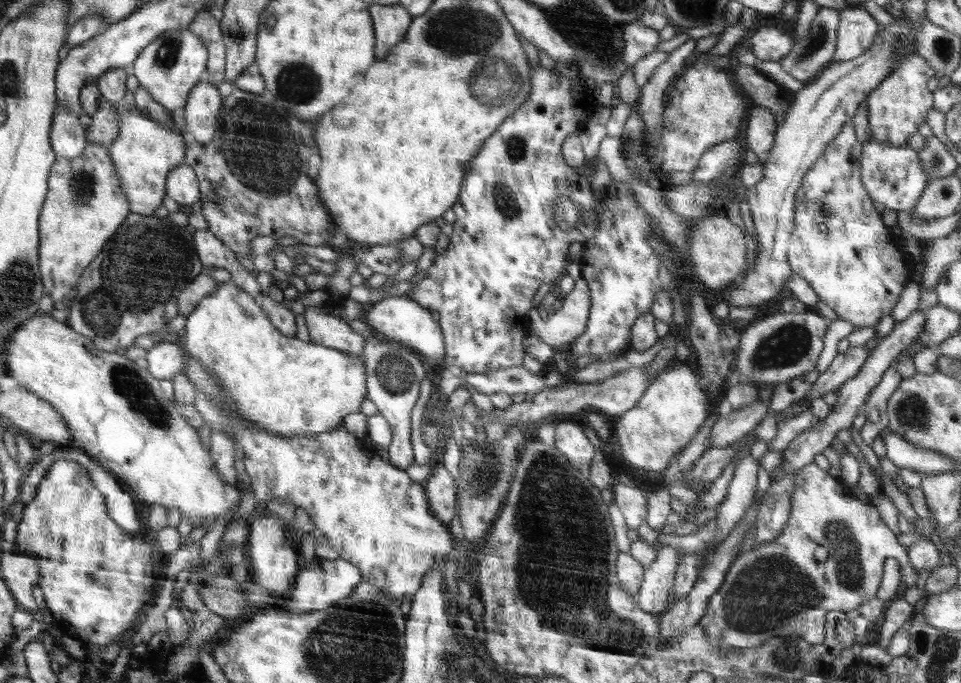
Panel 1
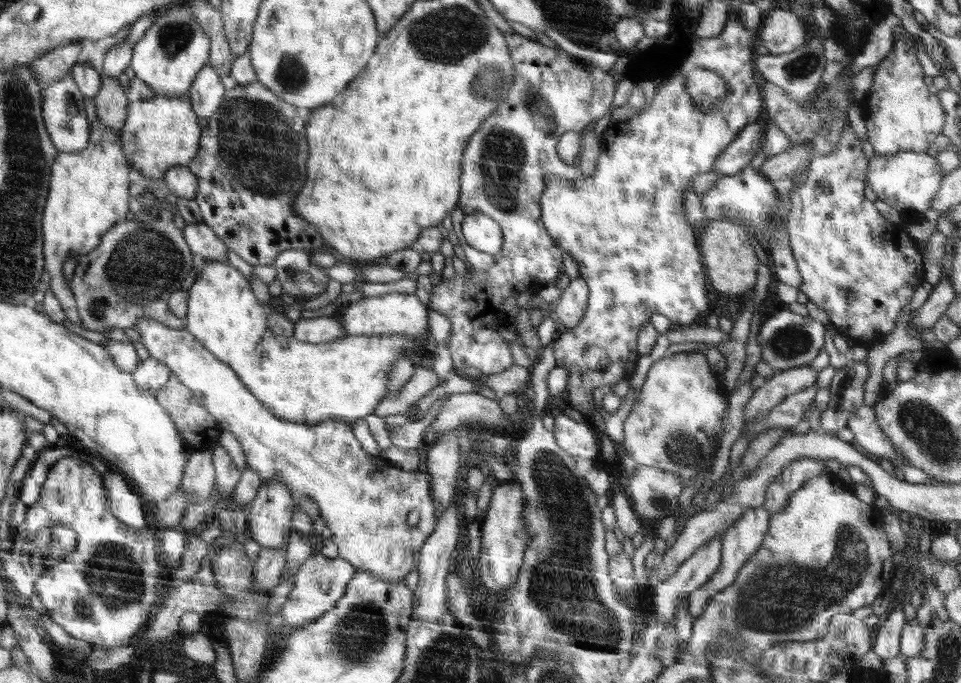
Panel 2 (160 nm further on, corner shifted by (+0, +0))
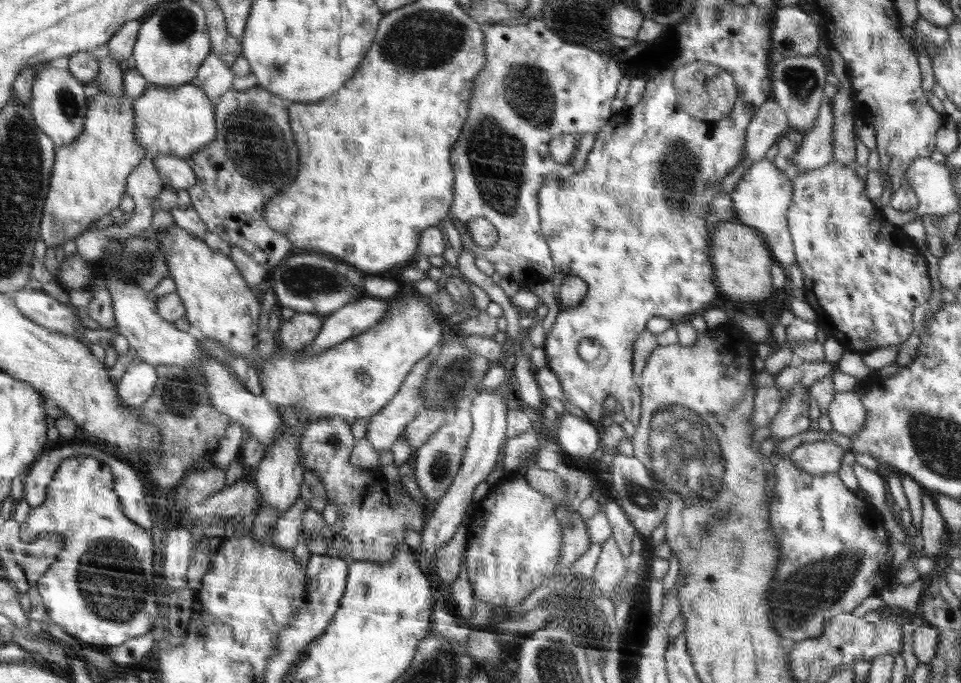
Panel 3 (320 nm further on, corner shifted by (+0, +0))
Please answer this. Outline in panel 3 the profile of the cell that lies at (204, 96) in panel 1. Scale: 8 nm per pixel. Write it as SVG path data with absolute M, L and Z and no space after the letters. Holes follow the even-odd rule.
M211 53L200 65L193 83L204 89L205 95L214 103L231 89L235 74L216 54Z

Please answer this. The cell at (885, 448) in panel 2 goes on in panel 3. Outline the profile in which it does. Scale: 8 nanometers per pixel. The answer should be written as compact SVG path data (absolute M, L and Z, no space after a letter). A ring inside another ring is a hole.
M838 392L827 408L833 430L850 436L857 433L865 421L865 408L856 392Z

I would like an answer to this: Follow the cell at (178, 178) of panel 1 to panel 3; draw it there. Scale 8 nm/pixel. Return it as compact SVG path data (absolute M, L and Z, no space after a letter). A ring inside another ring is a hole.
M163 154L152 161L164 186L188 190L198 182L194 169L182 157Z

